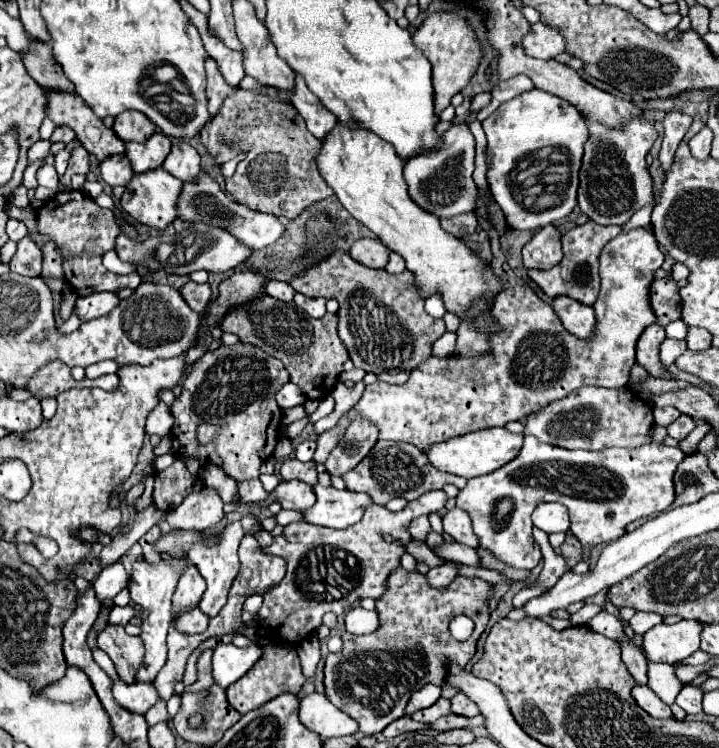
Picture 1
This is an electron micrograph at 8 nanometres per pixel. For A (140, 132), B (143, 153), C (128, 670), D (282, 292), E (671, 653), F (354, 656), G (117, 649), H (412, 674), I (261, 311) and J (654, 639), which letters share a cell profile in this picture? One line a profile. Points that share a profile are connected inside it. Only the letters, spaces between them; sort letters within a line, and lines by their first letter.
A
B
C G
D
E J
F H
I

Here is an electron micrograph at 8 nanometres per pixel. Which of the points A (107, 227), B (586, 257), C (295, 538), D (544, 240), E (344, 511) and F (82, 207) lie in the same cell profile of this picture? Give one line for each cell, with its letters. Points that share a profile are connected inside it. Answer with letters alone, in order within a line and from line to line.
A F
B
C
D
E

